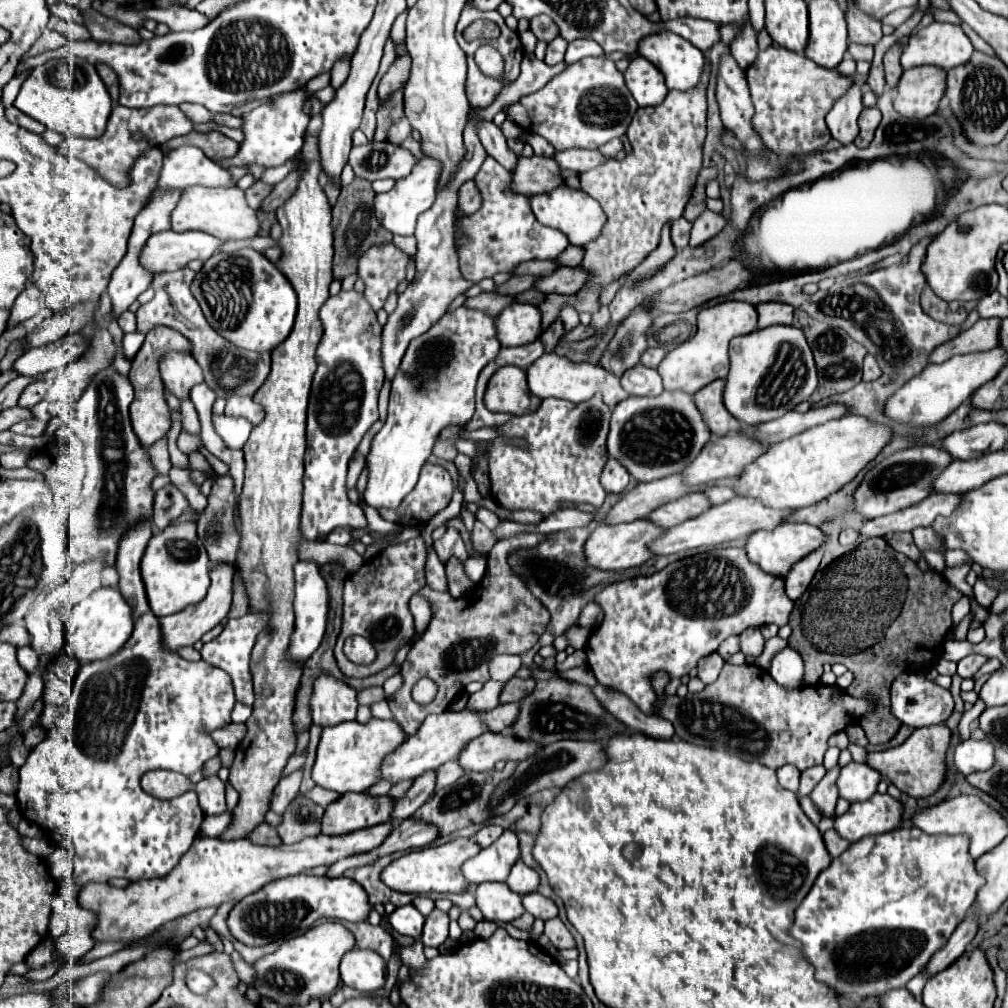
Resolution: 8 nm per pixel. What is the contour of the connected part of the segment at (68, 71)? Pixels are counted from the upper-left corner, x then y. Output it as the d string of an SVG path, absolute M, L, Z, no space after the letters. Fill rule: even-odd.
M79 57L51 59L35 67L13 105L63 137L101 137L113 109L113 101L95 67Z

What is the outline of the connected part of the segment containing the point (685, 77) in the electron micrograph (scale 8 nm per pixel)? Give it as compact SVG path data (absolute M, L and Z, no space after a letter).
M663 29L661 33L643 37L637 53L663 73L669 89L685 91L697 85L697 79L701 79L705 65L703 53L691 41L673 31Z

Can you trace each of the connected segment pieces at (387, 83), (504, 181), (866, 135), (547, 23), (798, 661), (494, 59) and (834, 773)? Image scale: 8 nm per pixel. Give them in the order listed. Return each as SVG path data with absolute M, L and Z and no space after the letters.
M409 55L397 57L395 63L389 67L389 71L379 81L377 95L379 95L379 103L381 105L383 105L383 101L389 101L389 97L397 89L403 89L405 87L407 79L409 79L409 71L411 71L411 57Z
M487 157L485 163L481 165L475 183L483 195L483 207L469 217L461 219L461 229L465 231L465 239L459 243L459 267L465 279L479 283L487 277L493 277L495 273L513 273L515 267L523 261L531 261L531 259L557 259L559 253L563 253L569 245L567 237L551 227L541 225L529 205L529 197L515 193L509 189L511 183L511 171L507 171L503 165L499 165L493 157Z
M865 107L861 111L861 115L859 115L859 129L861 131L859 131L859 137L855 139L855 145L859 149L865 149L873 141L873 135L875 135L879 121L881 121L881 113L877 107L869 107L869 109Z
M543 17L543 27L533 27L533 33L537 35L537 39L543 39L543 41L549 43L549 41L553 41L559 35L559 29L551 21L551 17Z
M787 647L781 653L777 653L771 661L769 675L777 681L777 685L785 689L797 689L803 687L803 659L801 655Z
M481 45L475 53L475 63L479 65L479 69L483 71L483 75L491 77L491 79L499 79L503 75L503 57L497 49L493 49L491 45Z
M835 765L833 769L827 771L827 775L823 777L823 781L811 791L811 799L815 801L815 805L821 809L823 817L831 817L835 813L835 803L839 799L839 793L837 793L837 777L839 777L839 771L841 767Z

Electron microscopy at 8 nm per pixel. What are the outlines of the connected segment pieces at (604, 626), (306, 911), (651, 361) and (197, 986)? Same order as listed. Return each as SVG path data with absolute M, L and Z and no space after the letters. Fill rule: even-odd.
M739 547L697 553L693 557L669 563L665 569L653 575L609 585L595 597L595 601L603 605L605 619L589 637L585 649L589 667L601 685L625 693L647 715L655 715L657 695L651 687L651 677L655 673L665 671L669 675L671 681L665 687L665 695L675 695L677 687L681 685L681 677L687 675L701 657L715 653L727 637L741 635L749 627L761 627L769 623L783 627L787 625L789 613L795 605L785 593L785 581L765 573L759 565L749 561L745 549Z
M299 873L293 877L271 881L259 891L243 897L229 913L227 927L231 935L249 947L263 947L277 939L283 939L295 929L309 929L317 919L343 919L343 921L363 921L369 913L369 901L365 889L347 877L315 877L309 873Z
M655 347L655 349L647 349L643 355L641 355L641 363L645 365L645 367L657 367L659 363L661 363L661 359L667 355L667 351L665 351L665 347Z
M189 971L187 975L187 985L193 993L207 993L213 987L211 977L207 977L205 973L197 973L197 971Z

